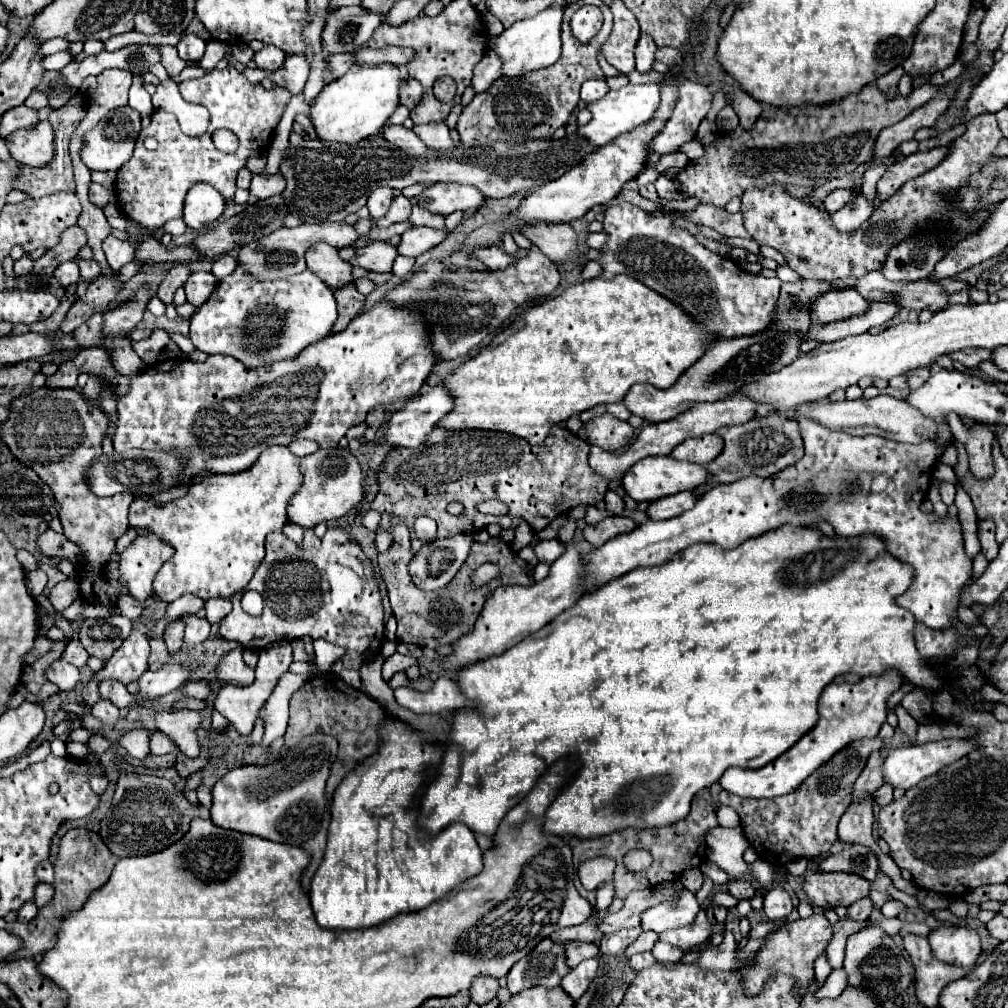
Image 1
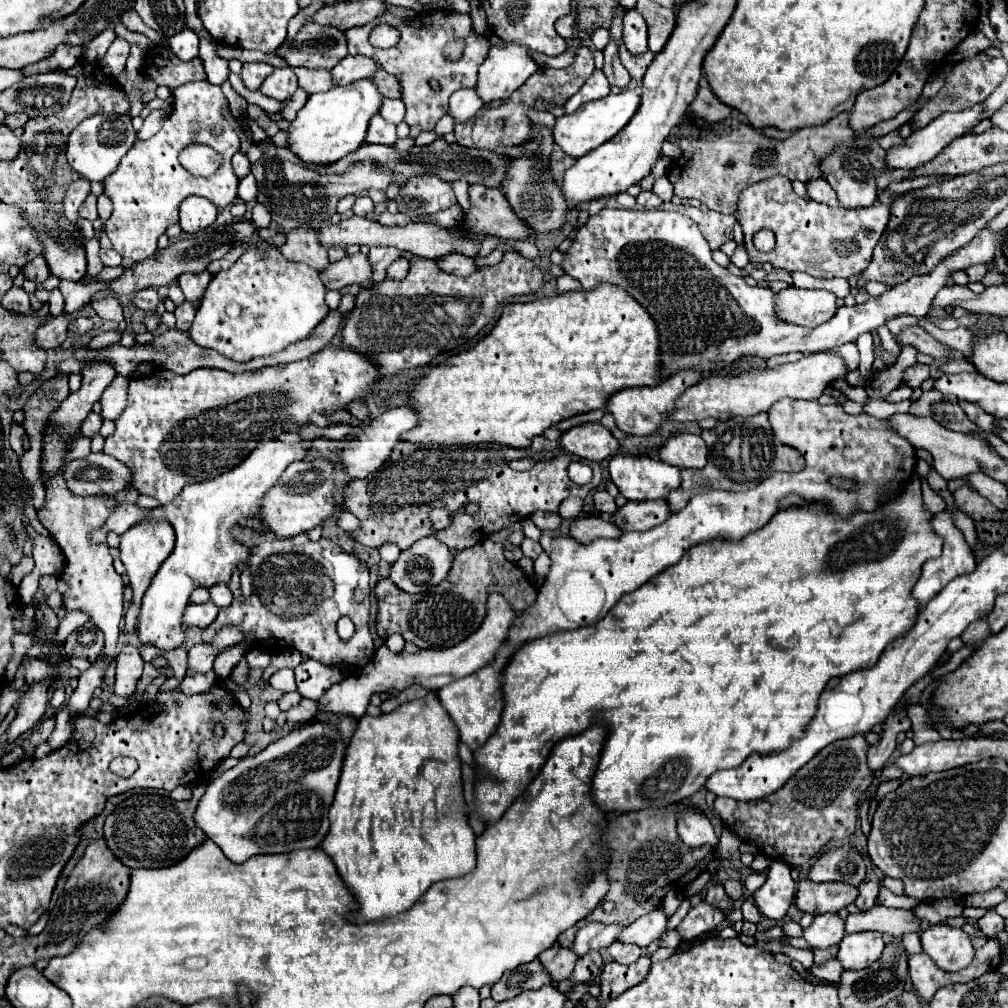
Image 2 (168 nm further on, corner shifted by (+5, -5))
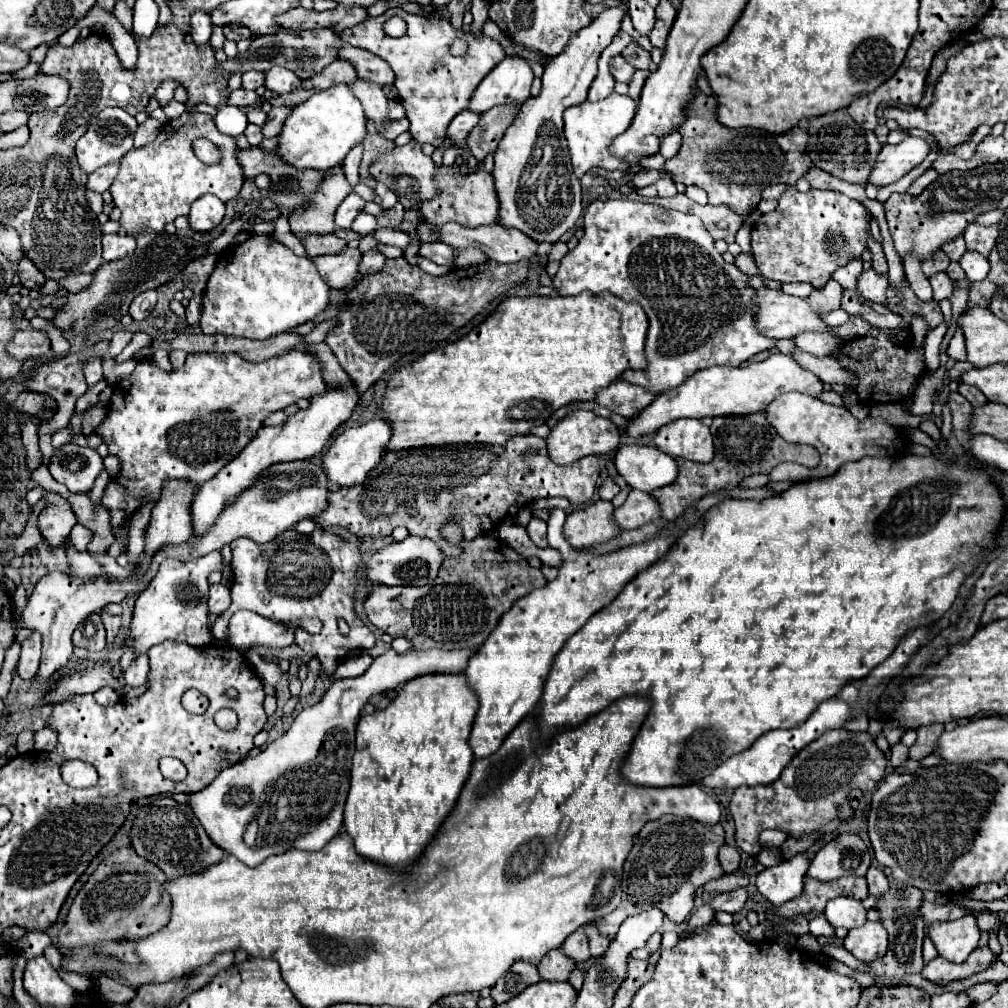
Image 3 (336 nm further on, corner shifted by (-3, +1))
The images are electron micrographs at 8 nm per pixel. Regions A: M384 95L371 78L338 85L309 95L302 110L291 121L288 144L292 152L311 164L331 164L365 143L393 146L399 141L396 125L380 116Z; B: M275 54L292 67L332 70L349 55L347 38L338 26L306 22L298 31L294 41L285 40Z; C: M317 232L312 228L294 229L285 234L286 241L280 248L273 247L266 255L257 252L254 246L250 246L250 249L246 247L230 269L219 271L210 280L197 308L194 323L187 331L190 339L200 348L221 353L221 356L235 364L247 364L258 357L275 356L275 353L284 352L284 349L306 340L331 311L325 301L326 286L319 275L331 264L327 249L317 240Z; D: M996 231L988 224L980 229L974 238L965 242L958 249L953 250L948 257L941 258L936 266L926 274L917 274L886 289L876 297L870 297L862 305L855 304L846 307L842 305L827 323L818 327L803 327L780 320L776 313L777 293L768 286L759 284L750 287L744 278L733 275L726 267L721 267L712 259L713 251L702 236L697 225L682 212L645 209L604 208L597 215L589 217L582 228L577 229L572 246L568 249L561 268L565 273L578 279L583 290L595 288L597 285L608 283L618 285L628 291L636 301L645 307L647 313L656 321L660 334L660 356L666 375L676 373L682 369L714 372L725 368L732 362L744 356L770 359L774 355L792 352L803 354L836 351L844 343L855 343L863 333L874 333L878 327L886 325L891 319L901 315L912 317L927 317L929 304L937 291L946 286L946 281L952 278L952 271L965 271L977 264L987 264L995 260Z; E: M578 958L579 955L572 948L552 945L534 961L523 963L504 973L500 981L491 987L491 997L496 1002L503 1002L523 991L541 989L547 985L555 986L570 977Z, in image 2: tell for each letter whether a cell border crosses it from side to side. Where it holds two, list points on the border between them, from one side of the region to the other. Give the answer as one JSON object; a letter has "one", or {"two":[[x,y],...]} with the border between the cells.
{"A":{"two":[[378,114],[368,123],[364,137],[365,141]]},"B":"one","C":{"two":[[279,248],[289,260],[304,262],[318,272]]},"D":"one","E":{"two":[[537,959],[543,964],[553,984]]}}

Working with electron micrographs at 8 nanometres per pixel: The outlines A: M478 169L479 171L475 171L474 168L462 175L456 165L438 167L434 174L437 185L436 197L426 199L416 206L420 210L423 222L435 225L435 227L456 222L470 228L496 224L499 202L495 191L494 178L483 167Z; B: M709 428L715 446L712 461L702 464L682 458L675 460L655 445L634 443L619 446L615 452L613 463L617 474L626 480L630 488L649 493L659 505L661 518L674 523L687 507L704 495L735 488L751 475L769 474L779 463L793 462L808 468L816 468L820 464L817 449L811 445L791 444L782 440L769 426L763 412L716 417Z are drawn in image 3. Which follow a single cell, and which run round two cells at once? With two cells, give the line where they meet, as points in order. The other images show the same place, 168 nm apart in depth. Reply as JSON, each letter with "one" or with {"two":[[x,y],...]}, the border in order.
{"A":"one","B":{"two":[[676,460],[677,474],[675,479],[649,493]]}}

